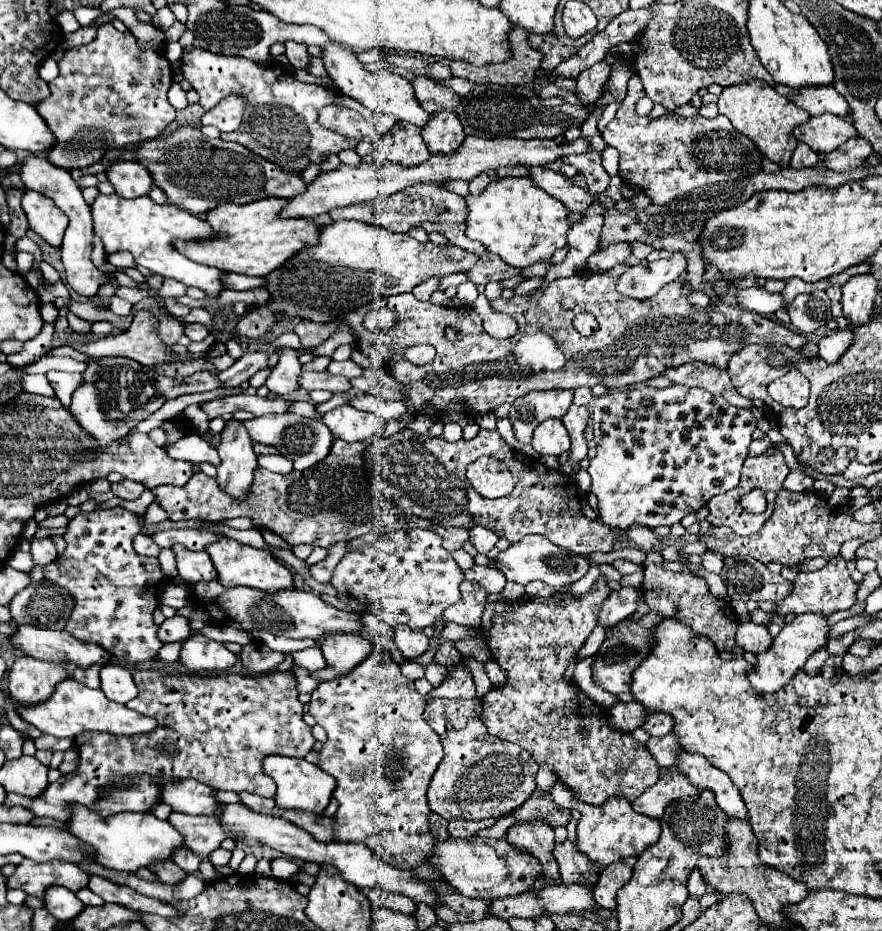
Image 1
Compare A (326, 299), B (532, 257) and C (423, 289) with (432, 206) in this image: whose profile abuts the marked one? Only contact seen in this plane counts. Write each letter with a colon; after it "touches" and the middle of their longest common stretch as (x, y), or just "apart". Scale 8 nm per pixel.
A: touches (372, 224)
B: touches (479, 242)
C: apart

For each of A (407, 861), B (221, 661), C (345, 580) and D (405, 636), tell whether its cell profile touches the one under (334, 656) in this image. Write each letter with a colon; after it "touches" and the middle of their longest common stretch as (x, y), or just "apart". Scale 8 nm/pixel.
A: touches (348, 671)
B: apart
C: apart
D: apart

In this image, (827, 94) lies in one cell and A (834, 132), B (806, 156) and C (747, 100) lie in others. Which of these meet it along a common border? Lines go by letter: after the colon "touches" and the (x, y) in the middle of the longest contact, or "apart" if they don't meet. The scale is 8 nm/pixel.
A: touches (831, 113)
B: apart
C: touches (799, 106)

